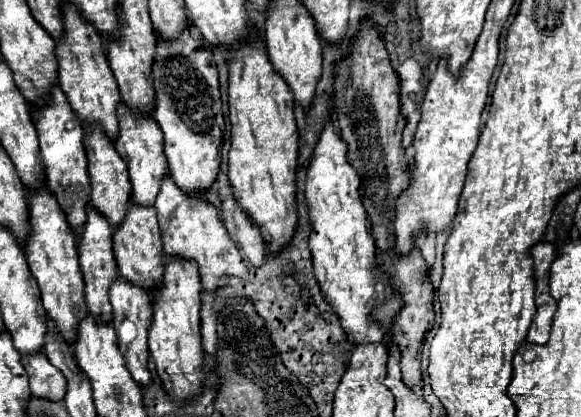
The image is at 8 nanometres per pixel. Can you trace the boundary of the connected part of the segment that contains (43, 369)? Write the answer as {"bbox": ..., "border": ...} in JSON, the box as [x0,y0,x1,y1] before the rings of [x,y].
{"bbox":[22,354,66,400],"border":[[[42,354],[22,356],[22,364],[30,378],[32,396],[42,396],[44,400],[64,400],[66,396],[66,378],[58,368],[54,368],[48,358]]]}

